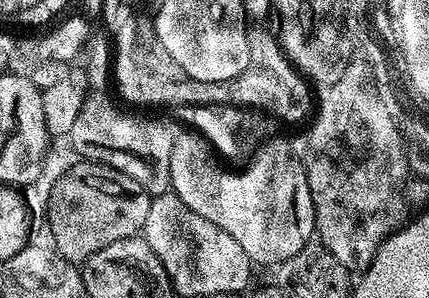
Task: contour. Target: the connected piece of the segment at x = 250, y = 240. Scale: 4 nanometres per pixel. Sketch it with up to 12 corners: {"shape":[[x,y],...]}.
{"shape":[[175,132],[170,191],[252,265],[312,243],[307,170],[268,139],[222,172],[206,137]]}

